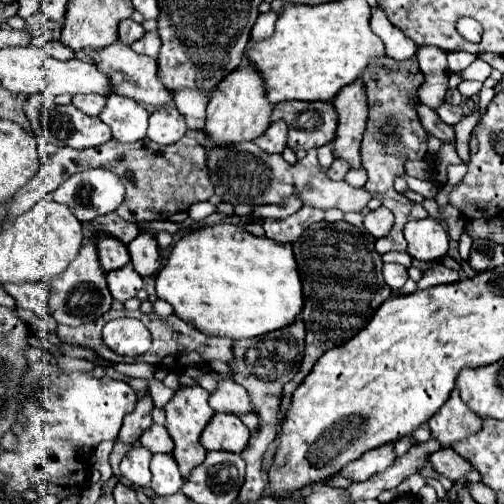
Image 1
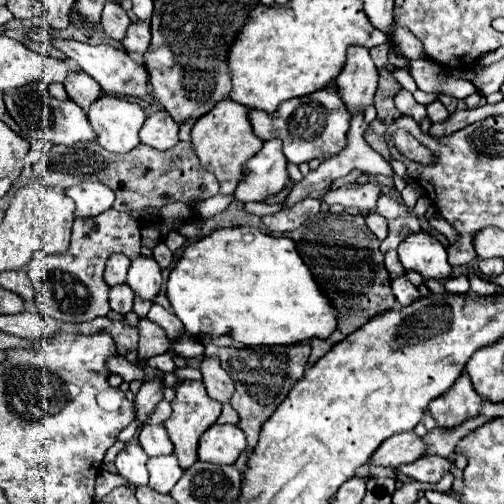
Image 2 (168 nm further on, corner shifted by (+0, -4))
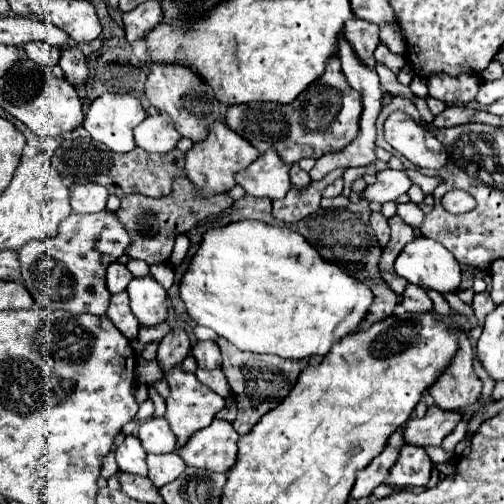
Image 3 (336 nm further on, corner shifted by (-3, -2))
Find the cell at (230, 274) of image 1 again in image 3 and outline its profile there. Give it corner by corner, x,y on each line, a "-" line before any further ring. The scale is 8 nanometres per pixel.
238,220
204,234
198,252
180,280
180,300
196,324
212,328
240,350
278,354
282,358
310,358
328,354
340,336
360,326
372,304
372,292
336,264
320,258
298,232
258,220

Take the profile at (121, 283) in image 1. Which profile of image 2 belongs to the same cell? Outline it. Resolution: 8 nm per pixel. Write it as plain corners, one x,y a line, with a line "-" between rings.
127,284
115,286
109,292
109,302
111,302
111,310
125,316
133,310
133,290

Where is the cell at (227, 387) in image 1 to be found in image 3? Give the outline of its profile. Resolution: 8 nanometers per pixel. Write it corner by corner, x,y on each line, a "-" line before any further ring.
206,340
206,342
198,342
192,350
192,356
198,362
198,368
202,370
216,370
222,368
222,354
216,342

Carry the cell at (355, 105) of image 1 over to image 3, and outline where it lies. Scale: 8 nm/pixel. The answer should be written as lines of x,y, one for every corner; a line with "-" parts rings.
356,18
352,22
346,22
346,26
344,26
344,38
350,42
350,46
352,46
354,54
358,56
358,60
366,68
374,70
374,66
376,66
374,50
380,44
378,26
372,26
370,22
364,22
364,20

